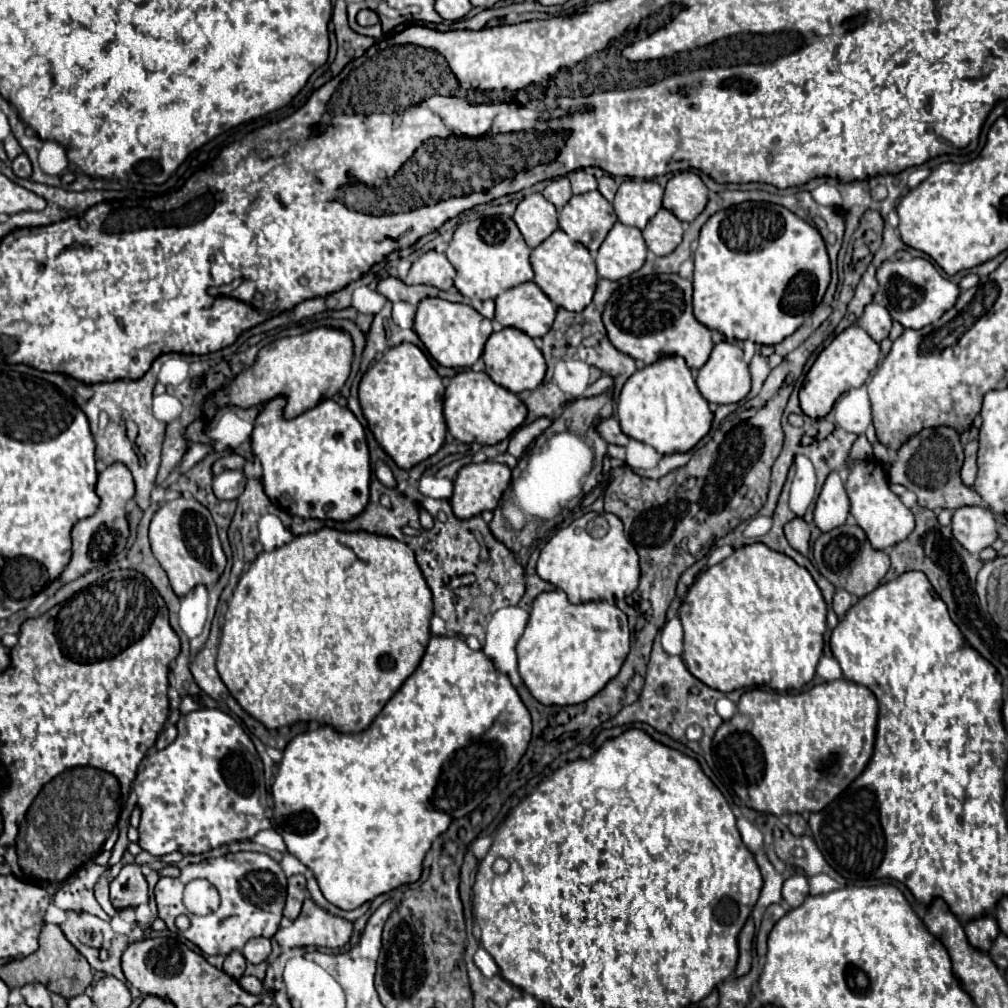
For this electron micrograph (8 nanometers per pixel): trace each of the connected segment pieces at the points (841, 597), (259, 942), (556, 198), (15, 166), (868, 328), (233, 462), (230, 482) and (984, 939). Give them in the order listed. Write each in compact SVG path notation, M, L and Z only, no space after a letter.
M844 589L836 591L836 593L834 593L834 603L832 603L832 607L834 607L838 619L842 619L844 613L852 607L852 595L850 595L848 591L844 591Z
M266 937L250 939L250 941L244 945L242 955L244 955L250 963L262 963L262 961L266 961L268 955L270 955L270 939L266 939Z
M558 177L558 179L552 179L546 189L542 191L544 197L554 203L554 207L560 211L572 197L572 191L570 191L570 181L568 177Z
M22 153L18 155L14 161L12 161L12 171L16 177L30 177L32 175L32 165L30 165L30 159Z
M868 303L862 317L858 319L858 325L874 339L874 341L882 341L888 337L890 327L892 327L892 317L886 311L884 305L878 303Z
M230 453L230 455L226 455L226 457L222 457L222 459L218 459L214 465L212 465L212 471L218 467L222 467L222 469L242 469L242 465L244 465L244 457L240 457L238 453Z
M222 471L214 477L212 489L218 499L236 499L246 485L246 477L242 471Z
M982 915L978 919L970 919L964 923L964 931L968 935L968 941L982 951L990 951L990 945L994 943L994 937L998 937L1000 929L994 919L994 915Z

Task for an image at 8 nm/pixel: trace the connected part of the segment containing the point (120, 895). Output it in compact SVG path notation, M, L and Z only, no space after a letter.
M132 863L122 867L118 877L110 883L110 901L116 909L138 907L148 903L148 881L140 871L140 865Z

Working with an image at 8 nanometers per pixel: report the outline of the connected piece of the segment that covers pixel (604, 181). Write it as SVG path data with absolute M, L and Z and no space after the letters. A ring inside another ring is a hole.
M604 175L604 177L598 179L598 191L600 191L608 201L614 199L616 189L618 189L618 185L616 185L616 181L614 181L610 175Z

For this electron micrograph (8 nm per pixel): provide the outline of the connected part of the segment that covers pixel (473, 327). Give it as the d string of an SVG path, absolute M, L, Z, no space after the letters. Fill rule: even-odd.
M426 297L420 301L414 321L414 331L418 333L420 341L442 367L472 367L482 355L484 343L492 333L492 321L482 317L472 305L436 297Z

